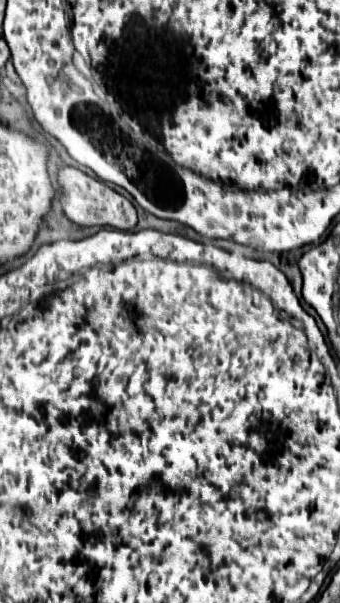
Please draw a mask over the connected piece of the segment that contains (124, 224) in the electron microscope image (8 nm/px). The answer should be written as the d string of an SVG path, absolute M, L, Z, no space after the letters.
M63 166L59 170L59 184L63 188L63 210L65 214L79 226L111 226L117 230L131 230L137 224L137 210L135 206L121 196L119 192L115 192L113 188L109 188L105 182L87 176L85 172L71 168L71 166Z

